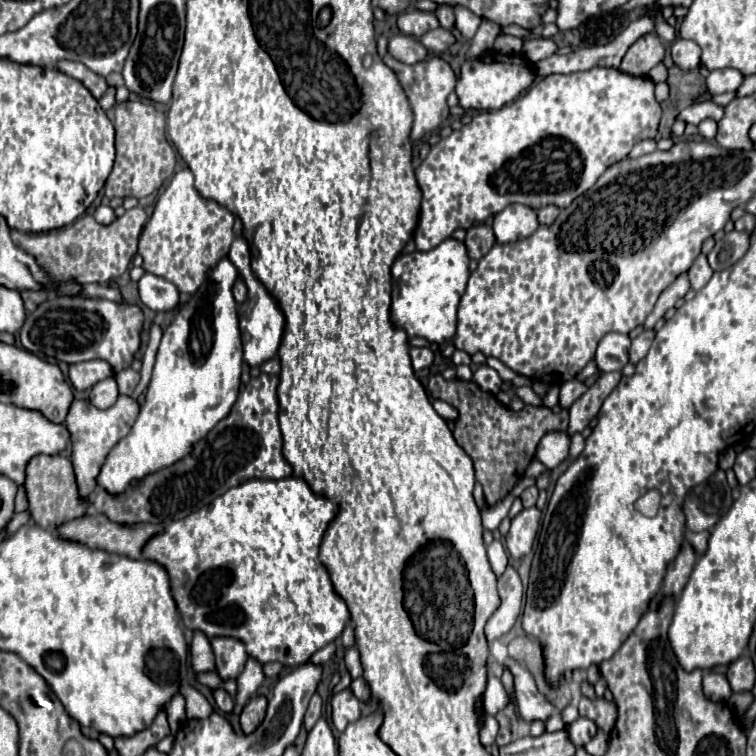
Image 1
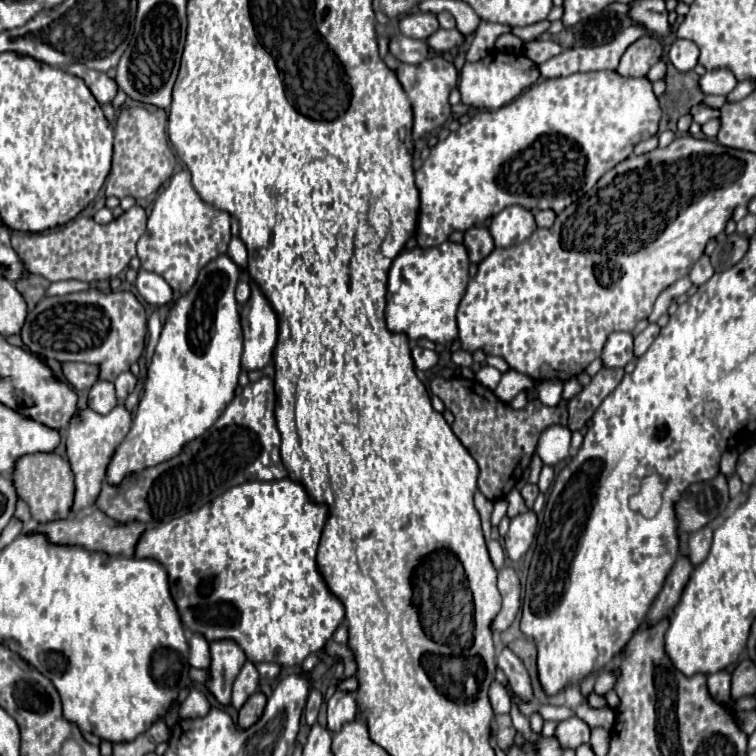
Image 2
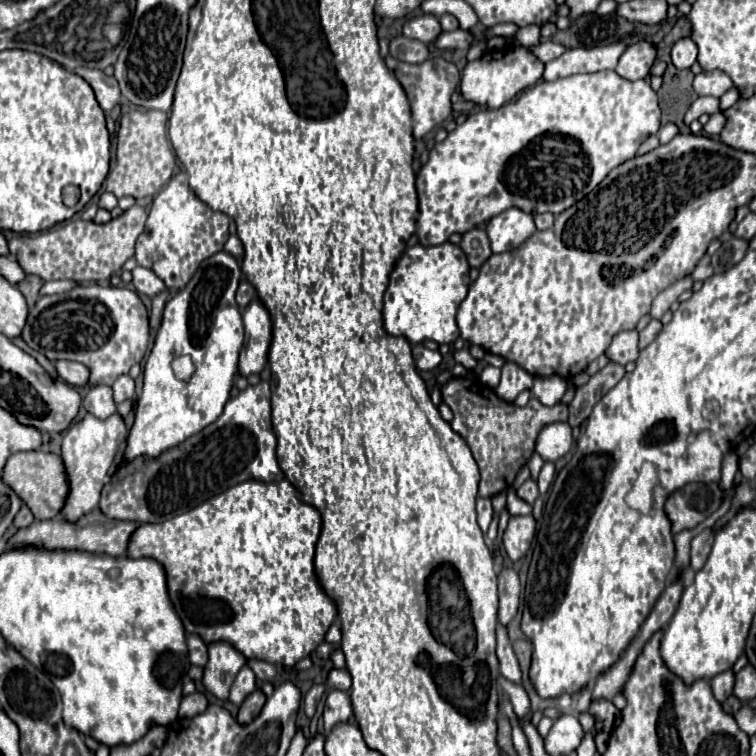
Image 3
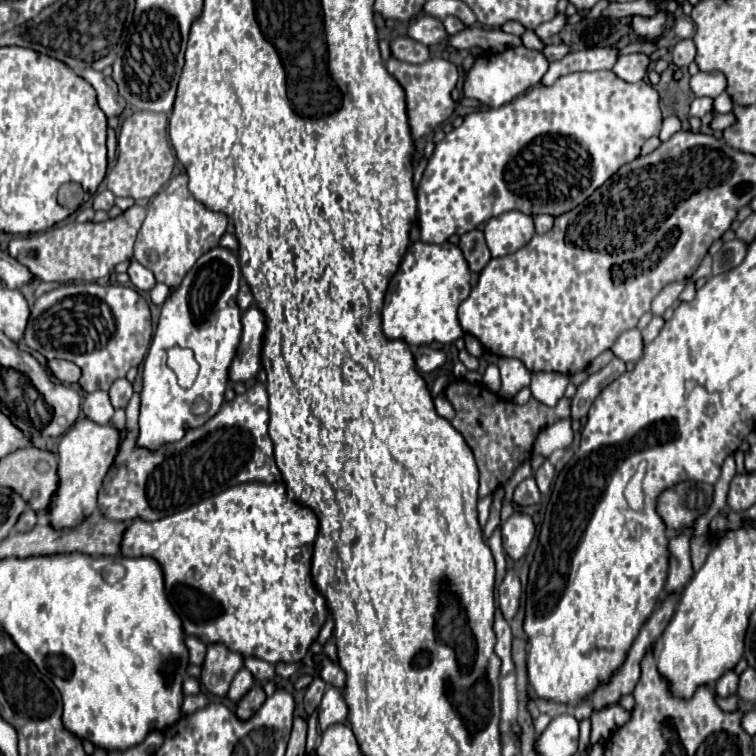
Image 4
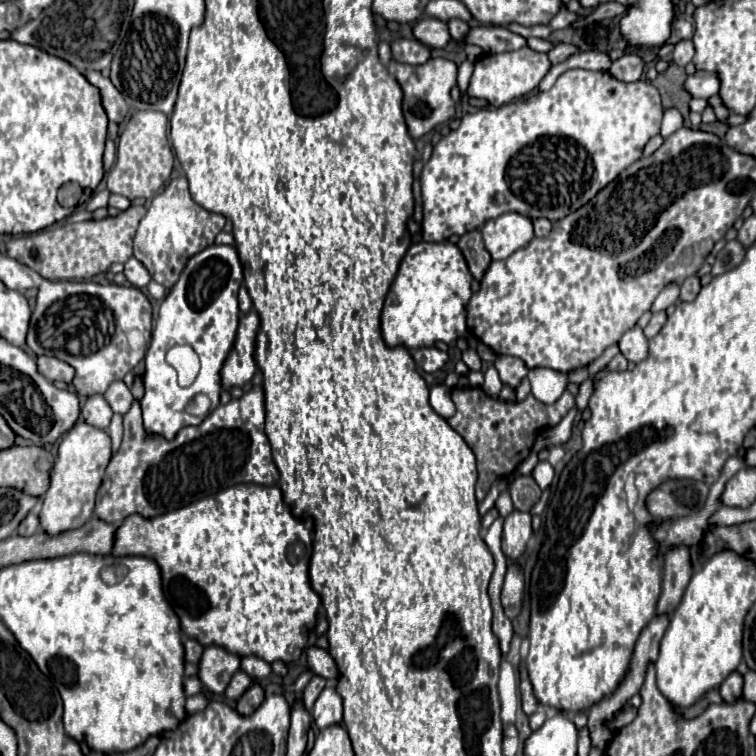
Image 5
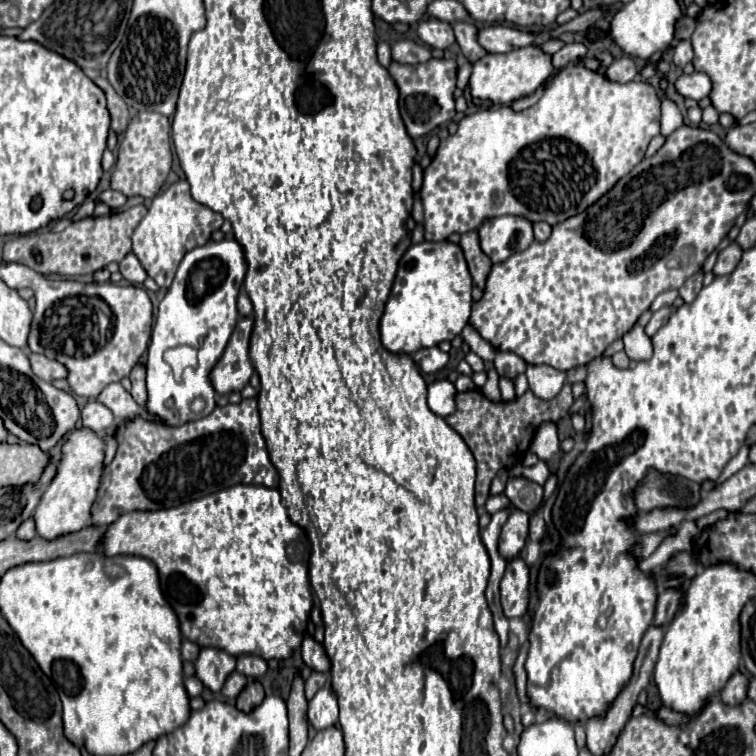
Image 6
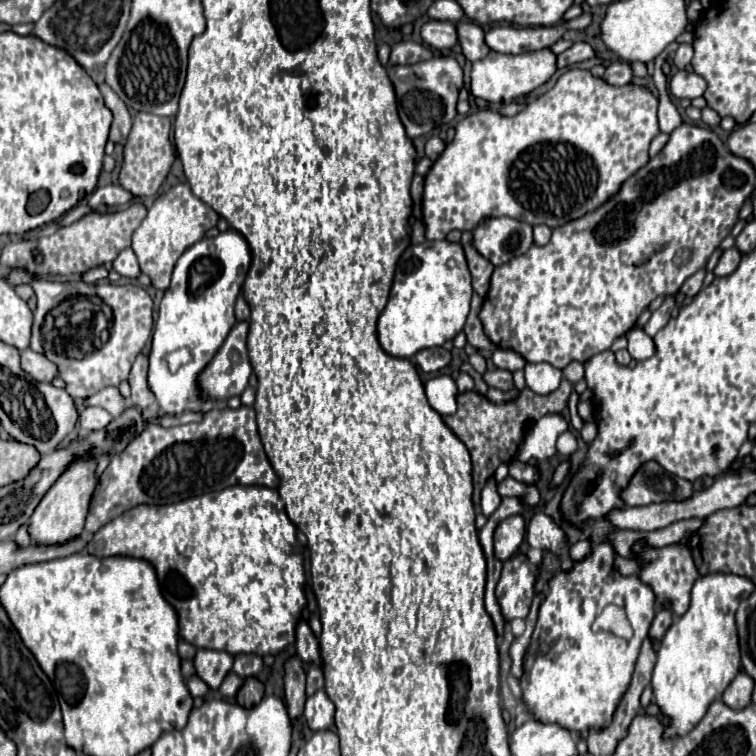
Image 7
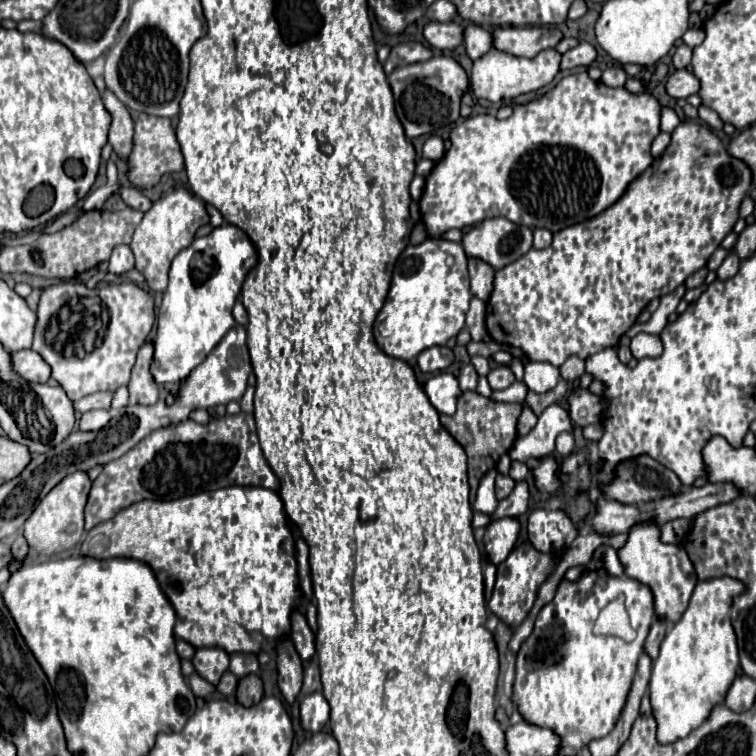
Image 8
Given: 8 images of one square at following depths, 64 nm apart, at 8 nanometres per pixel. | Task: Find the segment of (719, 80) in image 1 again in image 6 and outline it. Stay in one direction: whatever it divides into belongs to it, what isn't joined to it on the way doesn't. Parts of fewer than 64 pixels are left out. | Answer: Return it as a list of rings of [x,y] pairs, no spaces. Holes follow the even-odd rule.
[[[694,72],[694,74],[682,74],[682,76],[678,76],[678,80],[674,82],[674,88],[684,98],[702,100],[702,98],[708,96],[708,92],[712,88],[712,82],[702,72]]]

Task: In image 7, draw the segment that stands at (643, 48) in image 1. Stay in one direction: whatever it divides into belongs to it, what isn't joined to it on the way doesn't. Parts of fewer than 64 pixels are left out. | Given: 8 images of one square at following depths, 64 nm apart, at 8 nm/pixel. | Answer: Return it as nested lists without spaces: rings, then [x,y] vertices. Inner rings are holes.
[[[614,62],[606,68],[604,76],[602,76],[608,84],[612,86],[624,86],[624,84],[630,84],[632,80],[632,70],[630,70],[630,64],[628,62]]]

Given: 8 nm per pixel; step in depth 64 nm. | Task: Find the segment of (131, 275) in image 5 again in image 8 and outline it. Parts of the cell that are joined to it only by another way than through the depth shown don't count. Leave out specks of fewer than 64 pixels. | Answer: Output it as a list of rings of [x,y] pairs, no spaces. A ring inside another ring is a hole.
[[[120,244],[112,250],[112,256],[110,256],[110,272],[114,274],[122,274],[122,272],[128,272],[134,268],[134,254],[130,250],[130,246],[126,244]]]

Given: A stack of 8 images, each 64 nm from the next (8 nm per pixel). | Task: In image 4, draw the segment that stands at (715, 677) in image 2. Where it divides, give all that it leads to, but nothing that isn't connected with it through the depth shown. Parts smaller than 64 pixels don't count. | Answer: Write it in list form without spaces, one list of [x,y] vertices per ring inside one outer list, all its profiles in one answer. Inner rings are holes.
[[[726,672],[718,682],[716,682],[716,692],[718,692],[718,696],[722,696],[722,698],[726,698],[726,696],[730,696],[730,694],[736,694],[736,690],[738,690],[738,674],[736,672]]]

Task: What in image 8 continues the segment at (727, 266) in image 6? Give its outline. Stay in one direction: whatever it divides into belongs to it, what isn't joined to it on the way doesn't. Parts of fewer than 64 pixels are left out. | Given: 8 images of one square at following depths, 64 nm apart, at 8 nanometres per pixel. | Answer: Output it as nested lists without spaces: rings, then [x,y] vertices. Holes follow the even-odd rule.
[[[730,252],[730,254],[726,256],[726,260],[722,262],[722,266],[716,270],[718,280],[728,280],[728,278],[732,278],[732,276],[738,272],[738,266],[740,266],[740,258],[738,258],[734,252]]]

